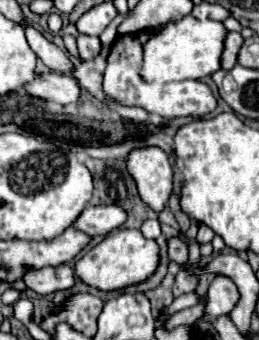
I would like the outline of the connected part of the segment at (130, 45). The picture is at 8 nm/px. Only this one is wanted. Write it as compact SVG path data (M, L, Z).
M140 31L134 35L120 35L110 49L108 65L104 73L104 93L110 99L116 99L120 105L136 105L146 109L152 115L160 115L162 119L174 119L174 117L204 117L216 109L216 97L210 91L210 87L202 81L180 81L180 83L144 83L138 75L142 65L142 45L148 41L148 37L154 31Z

